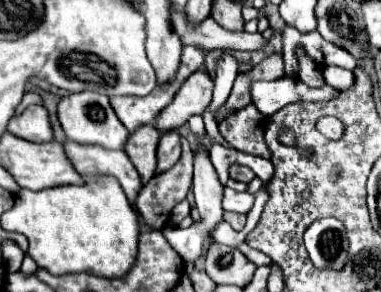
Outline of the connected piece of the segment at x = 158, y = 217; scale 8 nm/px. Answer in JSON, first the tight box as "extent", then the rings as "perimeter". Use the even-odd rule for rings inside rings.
{"extent":[136,137,192,229],"perimeter":[[[182,137],[182,155],[174,167],[166,173],[156,173],[140,191],[136,199],[136,211],[144,217],[144,221],[162,229],[170,221],[170,213],[178,201],[186,199],[188,189],[192,185],[192,149],[188,141]]]}

